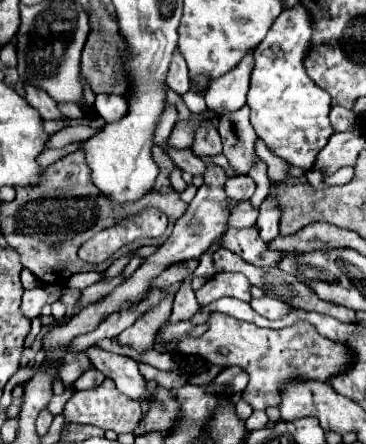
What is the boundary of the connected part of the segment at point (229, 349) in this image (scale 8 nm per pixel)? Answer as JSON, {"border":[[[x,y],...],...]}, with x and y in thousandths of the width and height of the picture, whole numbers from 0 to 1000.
{"border":[[[579,707],[568,721],[568,748],[546,761],[519,761],[514,743],[530,734],[508,725],[481,730],[448,730],[432,752],[432,770],[464,770],[486,766],[481,793],[503,802],[552,802],[563,815],[601,820],[601,824],[656,824],[683,842],[683,865],[672,869],[661,896],[683,905],[694,923],[727,923],[738,914],[765,914],[765,887],[770,865],[803,851],[831,856],[880,856],[896,860],[907,842],[940,842],[951,833],[951,788],[929,779],[929,770],[907,770],[874,752],[863,752],[863,739],[842,725],[809,725],[809,734],[787,734],[770,743],[732,743],[705,739],[694,730],[645,721],[617,707]]]}

